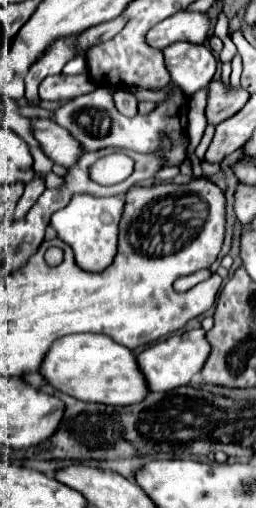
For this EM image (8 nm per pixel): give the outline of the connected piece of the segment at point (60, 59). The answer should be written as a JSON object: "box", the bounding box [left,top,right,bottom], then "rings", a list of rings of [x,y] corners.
{"box":[25,36,77,104],"rings":[[[75,36],[71,38],[63,38],[55,44],[51,44],[51,48],[29,68],[27,76],[25,76],[25,100],[29,104],[37,104],[39,102],[39,84],[45,76],[61,72],[61,68],[77,56],[75,50]]]}

